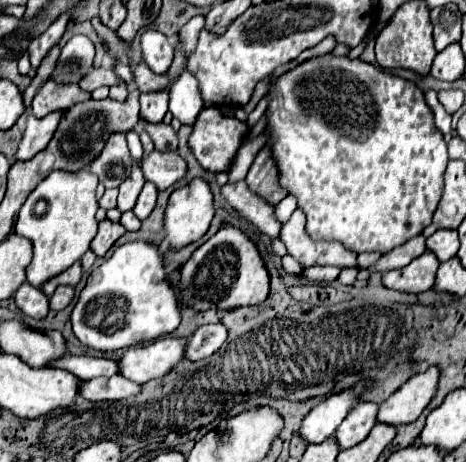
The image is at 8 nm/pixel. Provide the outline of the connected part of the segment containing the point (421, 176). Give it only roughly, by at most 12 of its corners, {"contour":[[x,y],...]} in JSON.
{"contour":[[323,55],[273,83],[311,239],[431,225],[447,143],[415,85]]}

